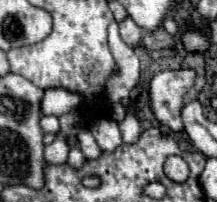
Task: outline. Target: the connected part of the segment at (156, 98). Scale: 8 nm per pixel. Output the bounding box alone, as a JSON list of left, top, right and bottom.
[150,69,196,133]

